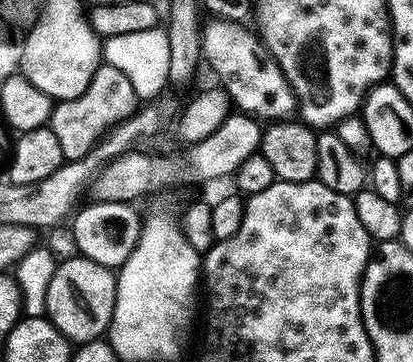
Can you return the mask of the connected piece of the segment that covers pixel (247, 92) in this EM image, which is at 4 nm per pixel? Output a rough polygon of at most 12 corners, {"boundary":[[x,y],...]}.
{"boundary":[[244,24],[203,29],[207,61],[240,112],[292,118],[293,89]]}

